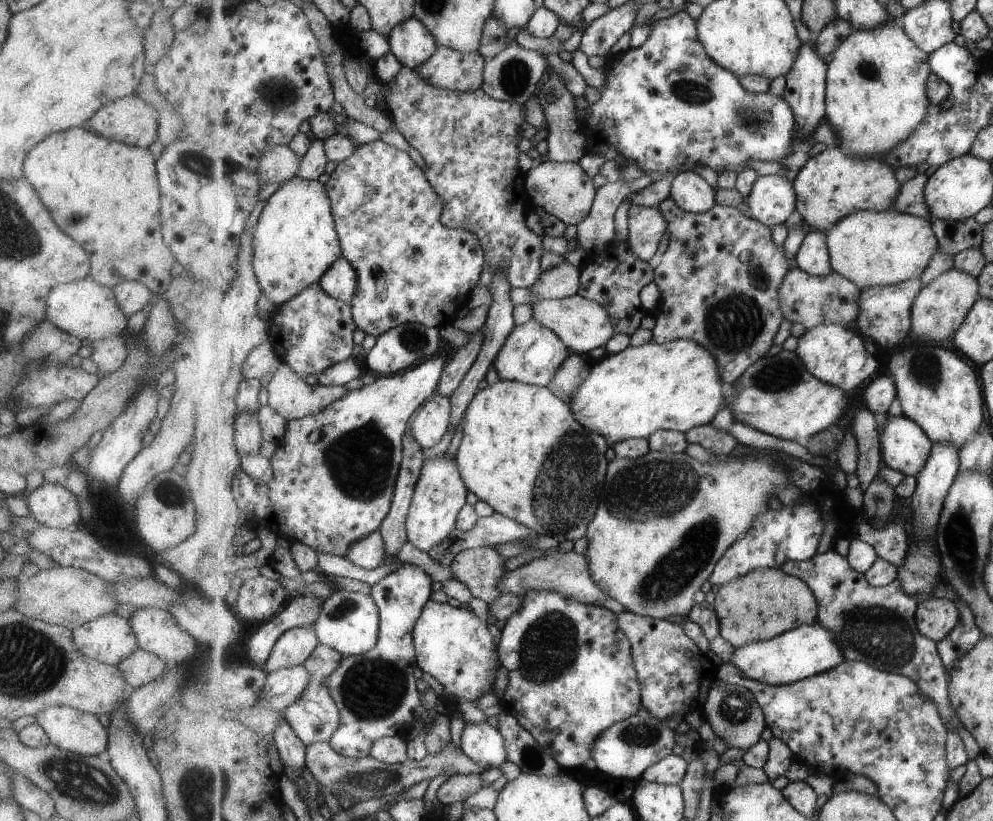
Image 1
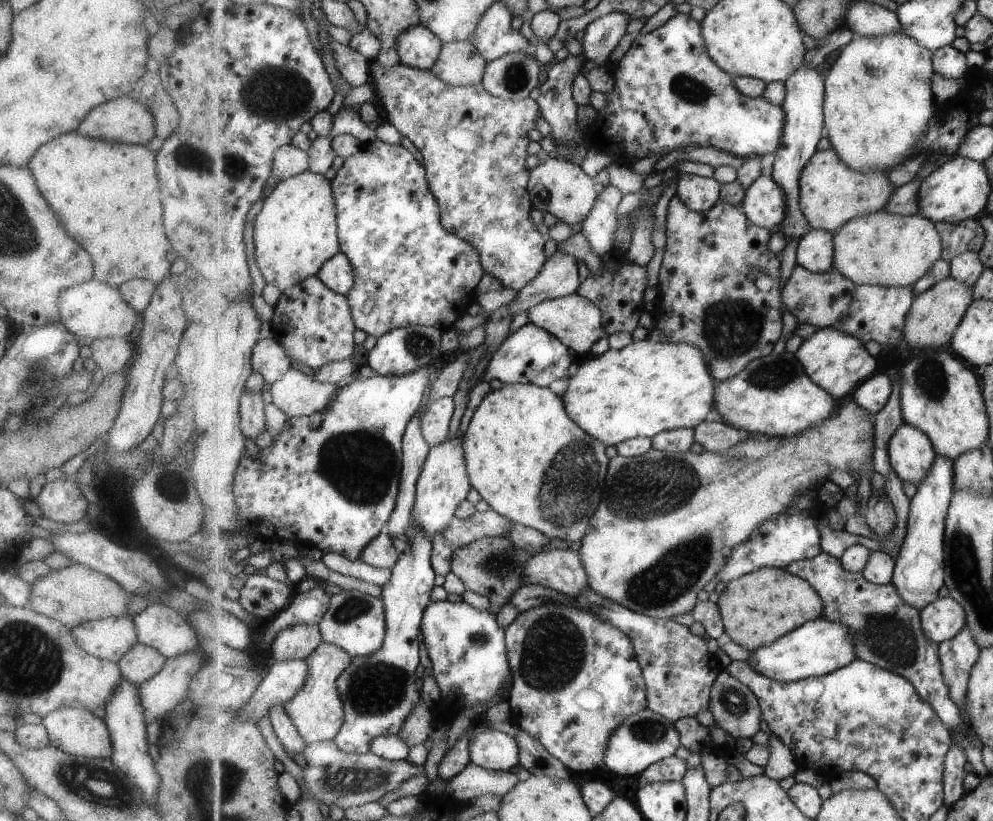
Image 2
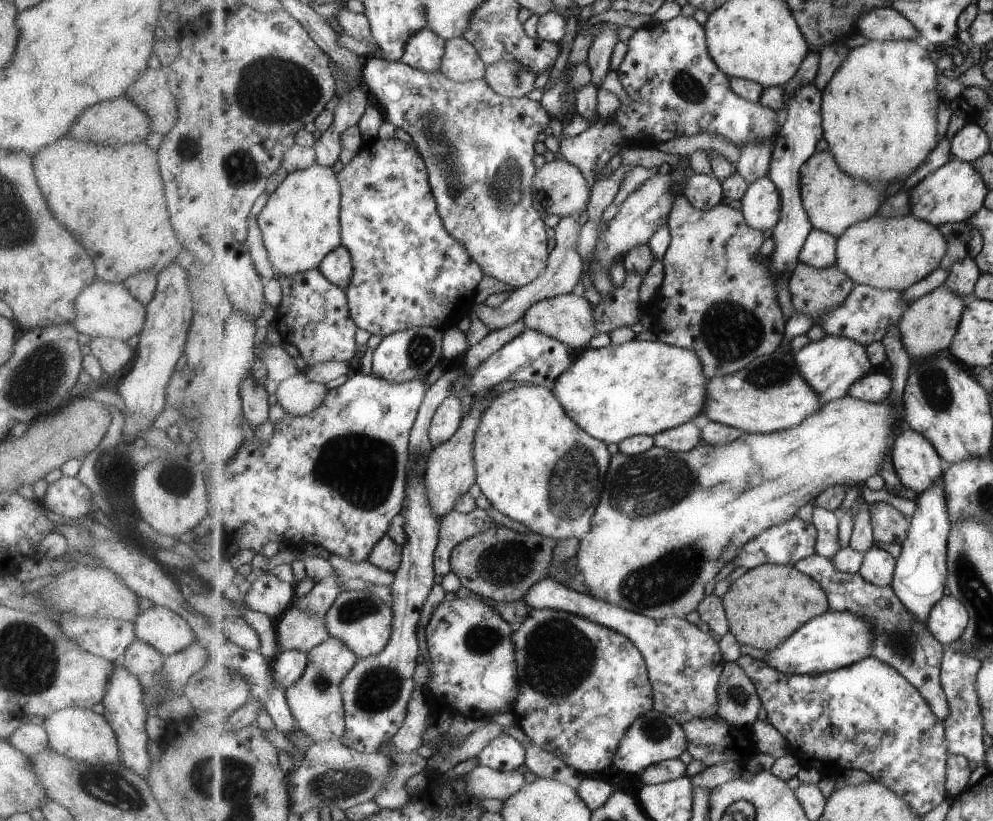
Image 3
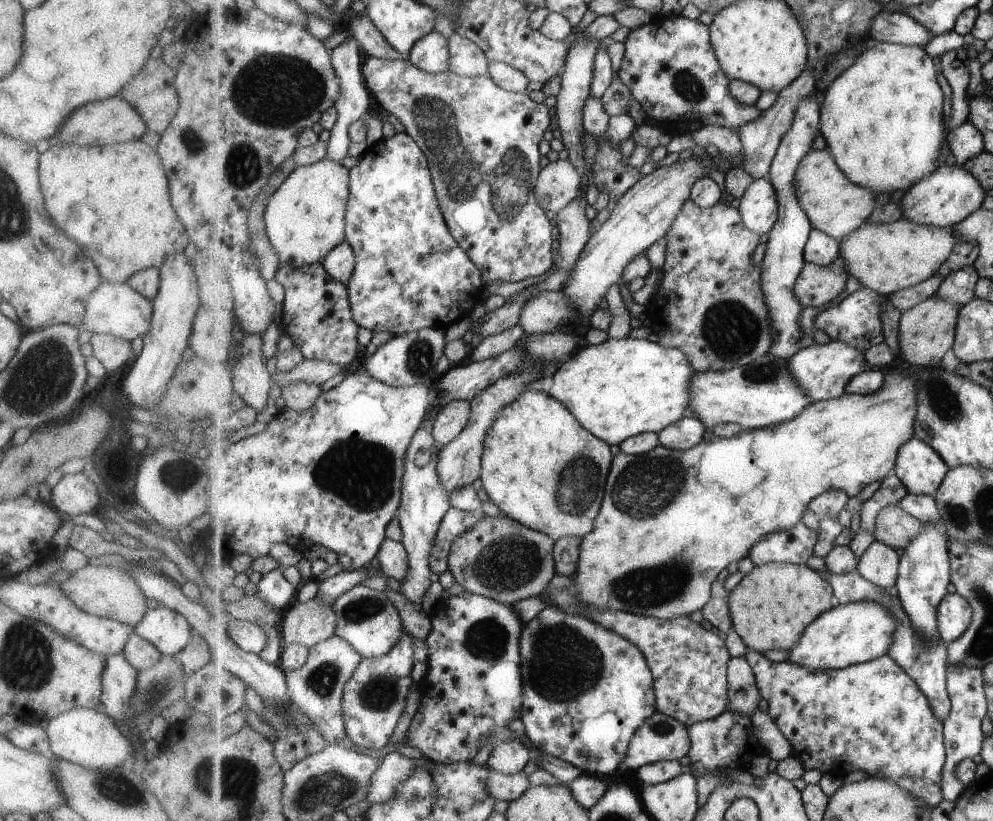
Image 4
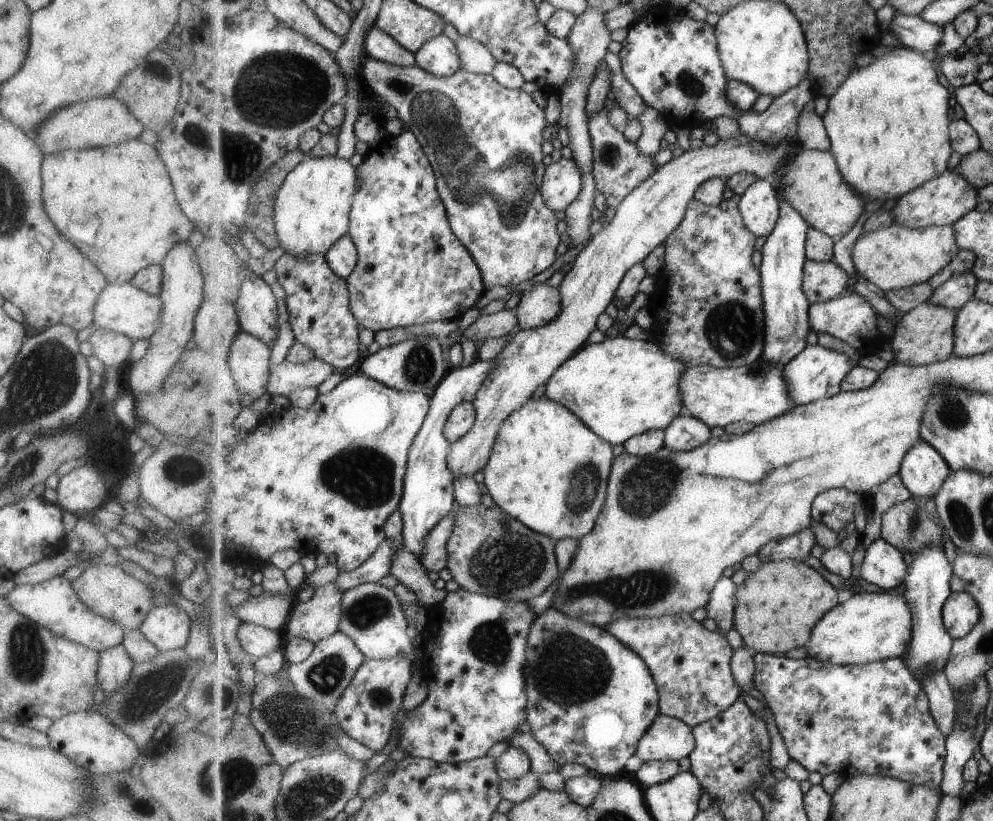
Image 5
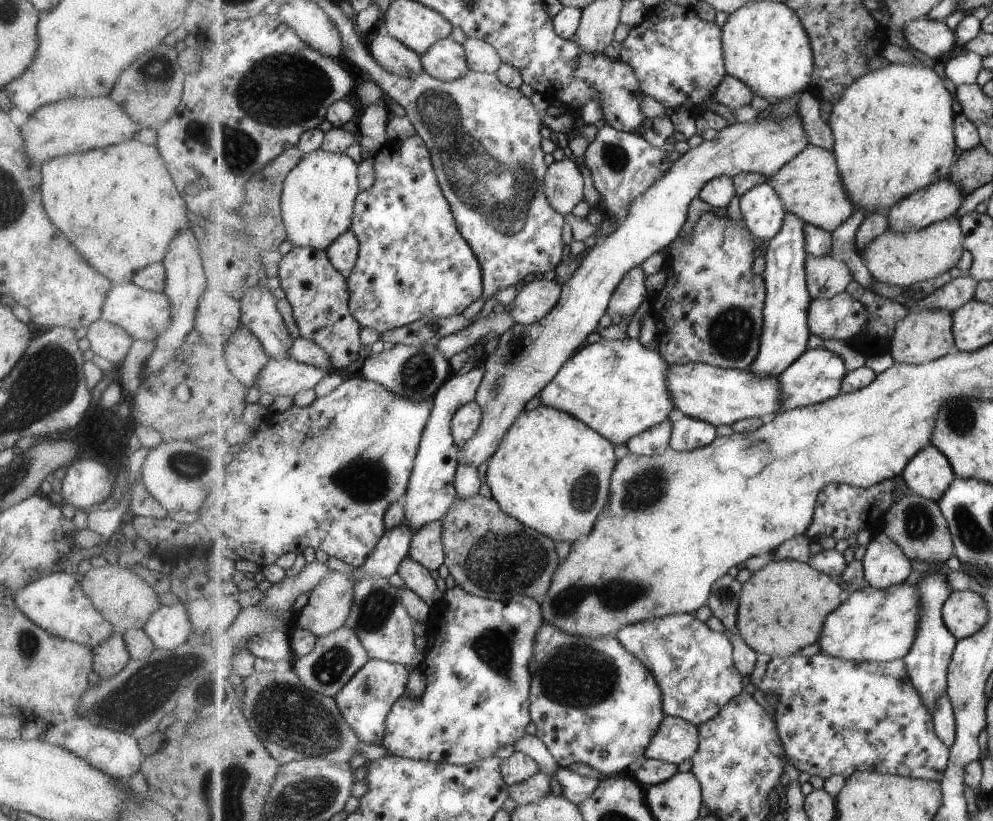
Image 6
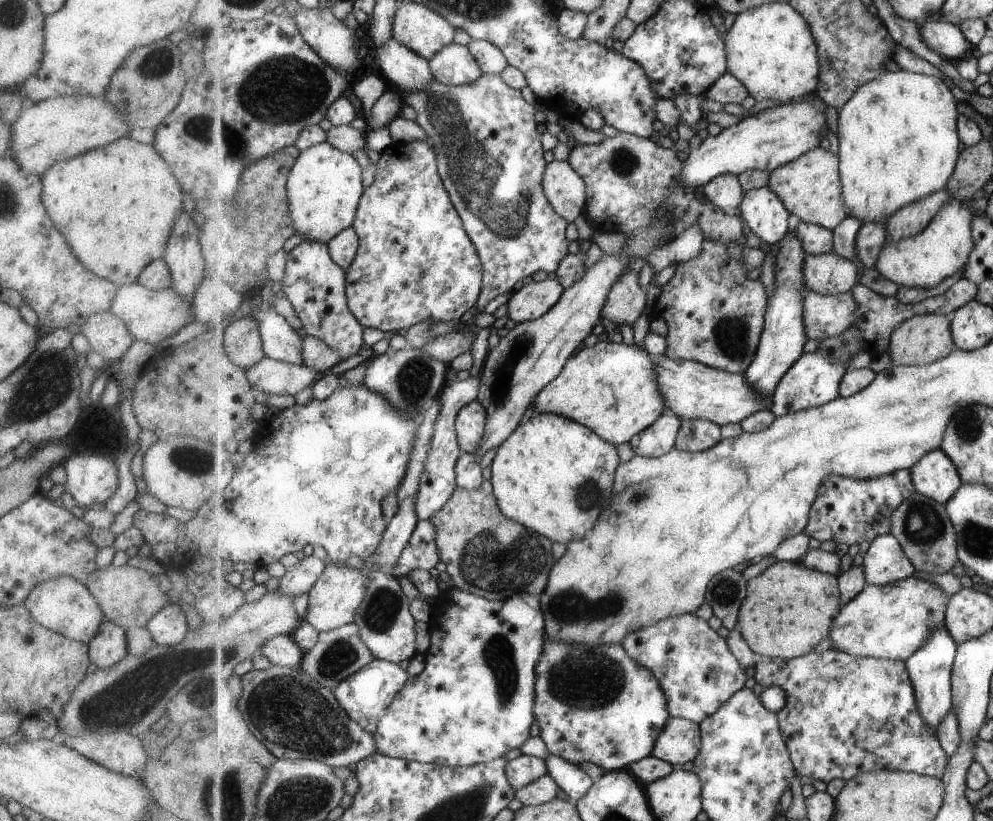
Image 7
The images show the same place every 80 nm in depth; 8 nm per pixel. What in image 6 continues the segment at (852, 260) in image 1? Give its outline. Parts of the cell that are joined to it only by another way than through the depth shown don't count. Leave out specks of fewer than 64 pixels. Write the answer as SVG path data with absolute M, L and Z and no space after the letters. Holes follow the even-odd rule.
M951 216L949 220L939 220L925 229L914 232L895 232L887 230L877 236L869 246L860 251L865 266L869 268L873 279L883 284L909 289L921 282L931 281L951 268L957 267L966 252L965 236L960 218Z

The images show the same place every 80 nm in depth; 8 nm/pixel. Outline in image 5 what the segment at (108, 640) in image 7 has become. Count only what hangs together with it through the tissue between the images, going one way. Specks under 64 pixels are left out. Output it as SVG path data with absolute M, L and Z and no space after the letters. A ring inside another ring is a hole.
M122 644L111 646L103 652L99 652L98 658L97 683L101 686L103 694L109 696L113 690L121 688L127 682L129 672L133 668L133 662L129 660Z

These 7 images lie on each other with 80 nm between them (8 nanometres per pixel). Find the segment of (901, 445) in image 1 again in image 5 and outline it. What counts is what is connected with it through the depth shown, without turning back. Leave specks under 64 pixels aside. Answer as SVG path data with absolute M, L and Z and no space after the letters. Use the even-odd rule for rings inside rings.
M922 441L907 452L898 474L911 494L936 498L951 470L945 458L931 444Z

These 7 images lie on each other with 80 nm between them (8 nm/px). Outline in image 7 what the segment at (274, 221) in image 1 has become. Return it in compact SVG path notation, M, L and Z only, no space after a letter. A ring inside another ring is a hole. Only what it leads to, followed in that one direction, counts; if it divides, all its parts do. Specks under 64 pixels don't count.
M323 142L302 152L288 177L289 214L297 234L309 242L329 244L337 234L355 223L361 196L365 195L363 170L351 153Z

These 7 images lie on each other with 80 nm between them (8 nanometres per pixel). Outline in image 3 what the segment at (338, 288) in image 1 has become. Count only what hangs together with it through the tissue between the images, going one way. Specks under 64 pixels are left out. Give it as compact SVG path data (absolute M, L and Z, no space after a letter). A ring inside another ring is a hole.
M342 245L323 260L319 270L329 282L346 290L350 286L354 274L353 258Z

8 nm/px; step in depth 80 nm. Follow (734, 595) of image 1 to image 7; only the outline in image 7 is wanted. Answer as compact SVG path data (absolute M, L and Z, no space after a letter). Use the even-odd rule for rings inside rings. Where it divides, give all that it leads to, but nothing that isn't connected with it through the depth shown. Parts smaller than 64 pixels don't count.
M775 561L759 576L748 582L748 598L744 600L740 610L738 628L751 650L765 657L779 657L791 660L808 655L813 648L830 636L832 624L842 609L839 604L841 596L840 580L833 573L826 573L805 566L801 561Z

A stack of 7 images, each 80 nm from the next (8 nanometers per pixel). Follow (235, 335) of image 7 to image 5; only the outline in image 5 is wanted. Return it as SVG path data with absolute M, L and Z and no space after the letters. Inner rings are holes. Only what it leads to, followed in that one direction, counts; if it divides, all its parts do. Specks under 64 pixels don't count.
M241 330L235 336L227 359L237 388L252 400L269 393L267 384L271 374L271 347L249 332Z

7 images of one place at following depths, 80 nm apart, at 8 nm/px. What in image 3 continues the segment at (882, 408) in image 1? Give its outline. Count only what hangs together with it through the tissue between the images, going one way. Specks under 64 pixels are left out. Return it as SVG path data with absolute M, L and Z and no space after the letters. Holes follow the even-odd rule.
M874 369L853 384L849 395L865 402L881 402L881 400L887 400L891 392L891 375L883 374L883 372Z

